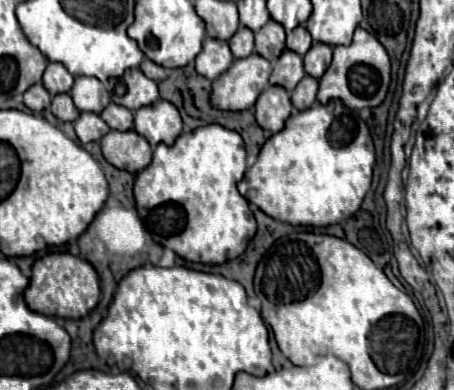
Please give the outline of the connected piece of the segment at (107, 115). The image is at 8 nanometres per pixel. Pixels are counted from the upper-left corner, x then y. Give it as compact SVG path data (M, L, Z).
M110 102L110 104L104 108L104 112L102 112L100 116L104 118L104 122L106 122L110 128L122 130L122 132L124 132L124 130L130 130L132 124L134 124L132 112L126 110L124 106L114 104L114 102Z

